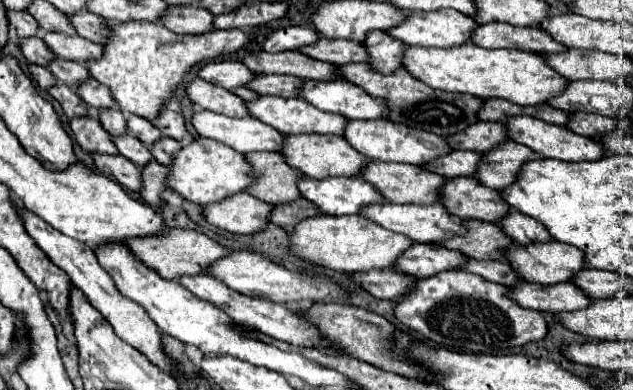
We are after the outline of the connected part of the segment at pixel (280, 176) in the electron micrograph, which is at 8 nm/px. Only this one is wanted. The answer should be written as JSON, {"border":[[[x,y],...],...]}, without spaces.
{"border":[[[246,153],[248,161],[254,165],[256,181],[248,187],[248,193],[268,201],[268,203],[284,203],[300,199],[300,191],[296,189],[296,181],[304,177],[286,165],[284,155],[280,153]]]}

